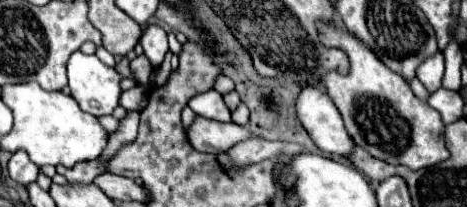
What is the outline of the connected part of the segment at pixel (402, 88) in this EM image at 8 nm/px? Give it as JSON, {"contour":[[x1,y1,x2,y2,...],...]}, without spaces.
{"contour":[[321,23,319,31,323,45,343,49,351,61,349,75,327,73,323,83,355,145,367,149,367,153,377,159,391,165,401,163,411,171,445,161,449,149,445,147,445,123,441,121,439,111,429,107,427,101,419,101,409,83,403,77,397,77,397,73,391,73,391,69,385,69,371,49,365,49,365,45,361,45,351,33,345,33,345,27]]}

